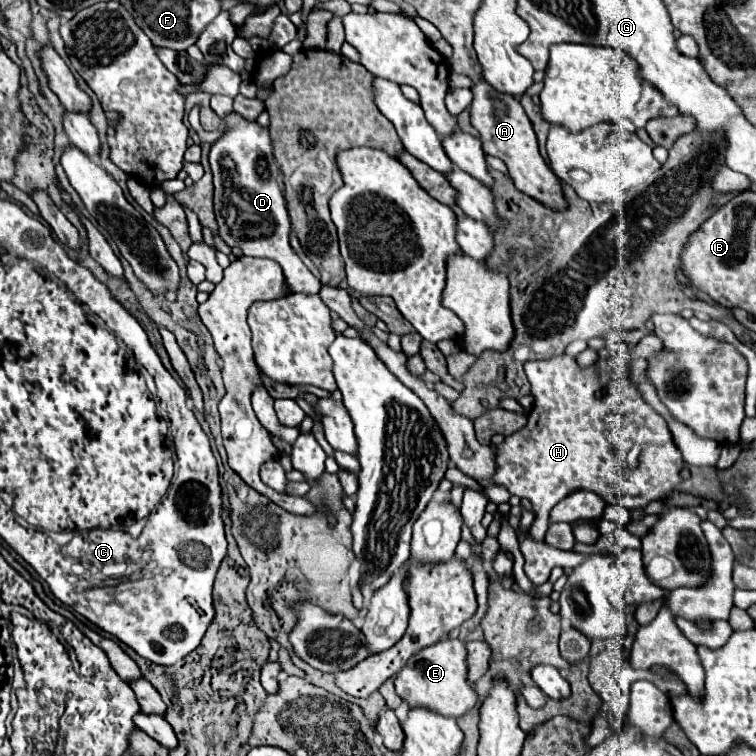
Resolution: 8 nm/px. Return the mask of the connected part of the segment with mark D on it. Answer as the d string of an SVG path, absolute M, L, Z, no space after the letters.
M228 112L222 122L228 126L222 136L212 144L210 150L210 166L214 174L214 212L218 220L218 232L222 240L228 246L238 246L246 256L256 256L256 258L272 258L276 260L286 276L286 282L290 284L293 293L318 294L320 290L320 280L304 266L304 262L294 254L290 246L291 223L286 207L284 192L278 184L278 164L274 160L274 146L270 138L270 130L260 126L258 122L250 122L238 112Z

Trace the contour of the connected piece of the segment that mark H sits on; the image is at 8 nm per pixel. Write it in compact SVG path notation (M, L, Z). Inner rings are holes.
M650 333L624 355L602 360L586 370L580 370L574 358L566 354L536 362L536 366L526 366L534 408L528 414L528 424L496 446L498 470L492 480L482 482L482 486L506 486L510 494L528 498L534 504L536 520L530 528L530 538L544 542L550 526L548 512L566 494L580 488L592 490L600 494L604 502L624 508L646 506L678 490L682 484L680 472L684 458L672 442L664 418L642 400L628 376L632 358L648 359L661 348L661 340ZM598 388L614 398L598 398Z

